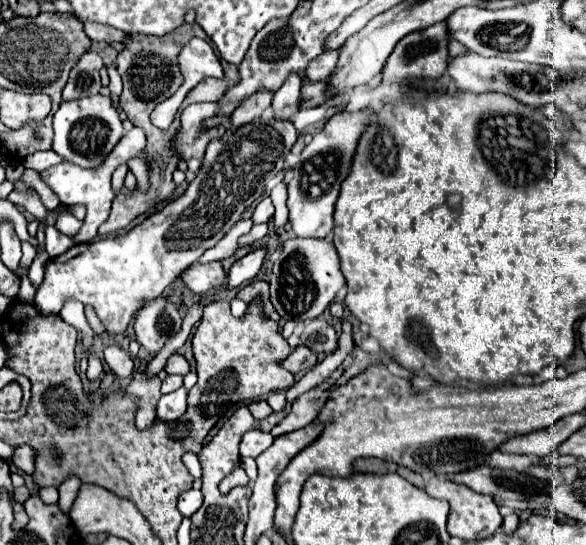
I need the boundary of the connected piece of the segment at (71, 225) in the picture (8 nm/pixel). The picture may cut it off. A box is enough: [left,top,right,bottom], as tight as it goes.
[55,210,83,237]

